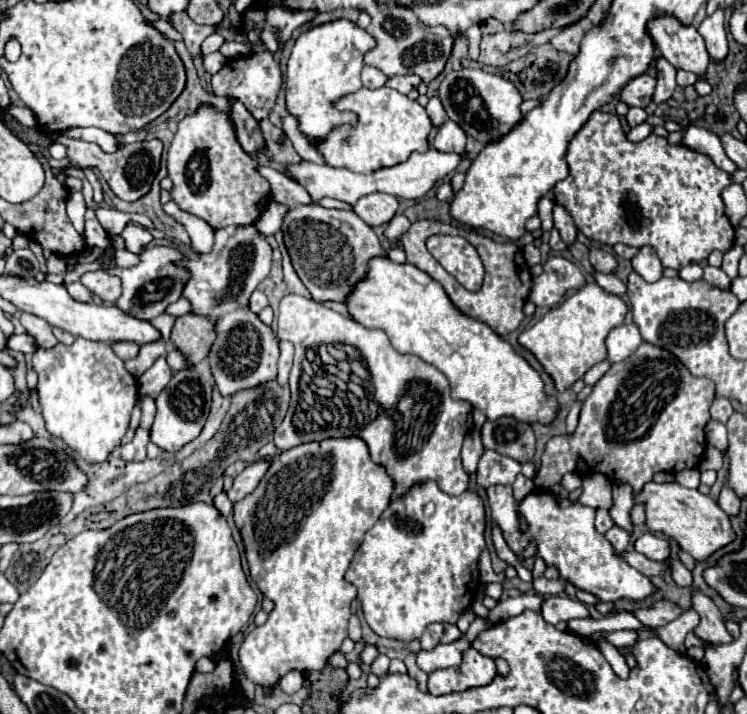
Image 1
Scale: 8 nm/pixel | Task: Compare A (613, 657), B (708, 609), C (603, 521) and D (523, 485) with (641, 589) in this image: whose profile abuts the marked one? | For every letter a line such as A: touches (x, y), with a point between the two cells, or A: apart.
A: apart
B: apart
C: touches (594, 524)
D: touches (522, 497)

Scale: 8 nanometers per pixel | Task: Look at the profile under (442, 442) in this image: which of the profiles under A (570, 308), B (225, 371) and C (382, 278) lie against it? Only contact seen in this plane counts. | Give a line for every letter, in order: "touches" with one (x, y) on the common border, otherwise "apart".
A: apart
B: touches (276, 333)
C: touches (418, 358)

